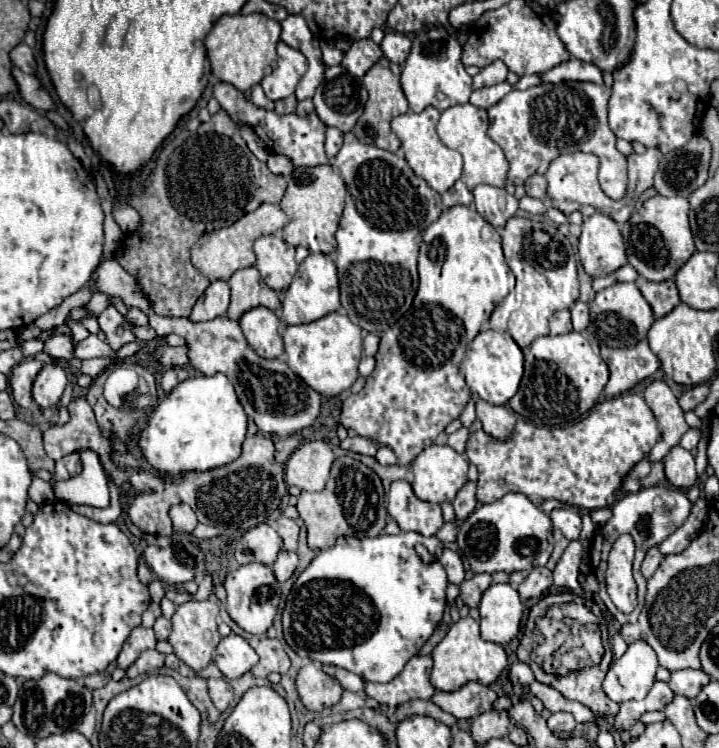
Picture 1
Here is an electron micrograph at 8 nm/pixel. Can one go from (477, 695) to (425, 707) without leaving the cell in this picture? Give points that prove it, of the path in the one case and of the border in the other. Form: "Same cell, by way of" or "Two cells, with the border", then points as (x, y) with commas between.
Two cells, with the border (432, 699), (434, 704), (440, 706), (444, 712), (449, 712), (452, 716), (455, 716), (461, 723)

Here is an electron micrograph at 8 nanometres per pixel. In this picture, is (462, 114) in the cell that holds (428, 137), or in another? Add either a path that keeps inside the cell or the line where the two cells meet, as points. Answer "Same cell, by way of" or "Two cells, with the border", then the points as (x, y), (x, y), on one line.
Two cells, with the border (441, 111), (437, 125), (438, 136), (448, 148), (457, 150), (462, 155), (463, 170), (460, 179)

